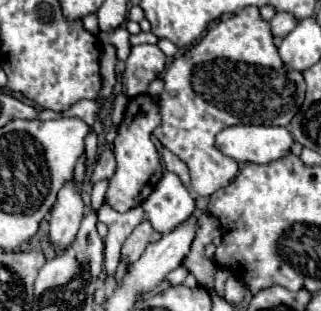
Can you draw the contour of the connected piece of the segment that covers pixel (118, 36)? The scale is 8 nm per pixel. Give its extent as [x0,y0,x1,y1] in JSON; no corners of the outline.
[106,26,130,60]

